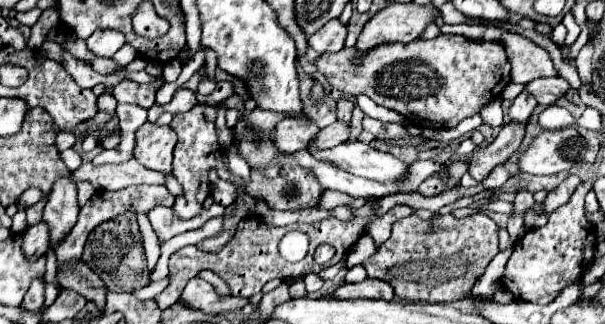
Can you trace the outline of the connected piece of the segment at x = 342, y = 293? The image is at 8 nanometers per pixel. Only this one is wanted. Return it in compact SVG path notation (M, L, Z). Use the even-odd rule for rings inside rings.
M364 279L362 283L344 283L334 291L338 299L394 299L394 289L390 283L382 283L382 279Z

